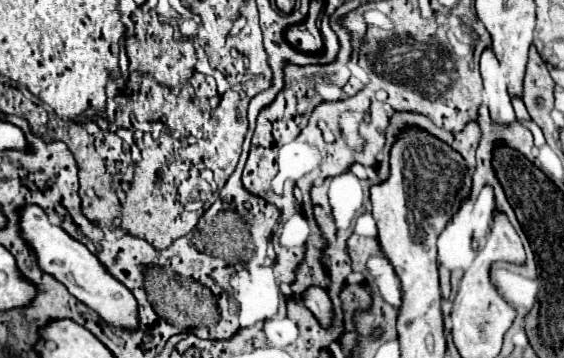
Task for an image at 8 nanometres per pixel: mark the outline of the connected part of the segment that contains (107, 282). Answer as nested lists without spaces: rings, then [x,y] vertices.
[[[26,205],[20,217],[22,217],[22,237],[26,237],[30,245],[34,245],[34,251],[38,255],[38,265],[42,267],[42,271],[62,281],[76,299],[94,309],[108,325],[128,333],[134,333],[138,329],[140,319],[138,319],[136,297],[116,277],[108,273],[108,269],[100,263],[100,259],[94,253],[86,249],[86,245],[72,239],[62,227],[52,225],[46,213],[38,205]]]

